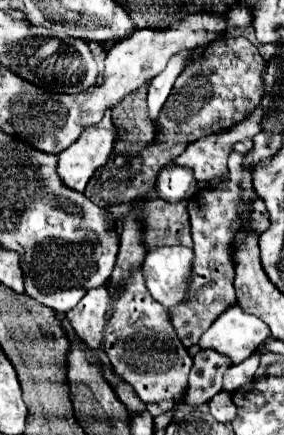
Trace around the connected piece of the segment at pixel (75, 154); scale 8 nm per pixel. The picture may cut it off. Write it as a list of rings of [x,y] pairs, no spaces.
[[[86,128],[80,138],[58,156],[58,174],[66,186],[82,192],[92,174],[102,168],[116,146],[122,128]]]

